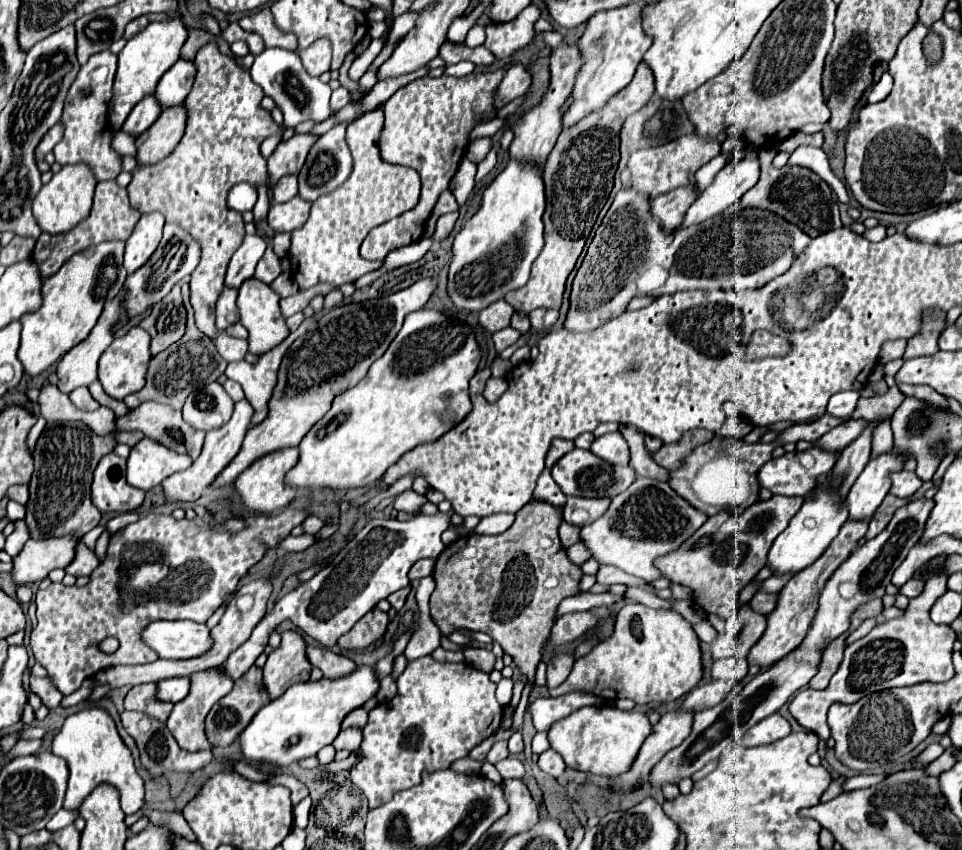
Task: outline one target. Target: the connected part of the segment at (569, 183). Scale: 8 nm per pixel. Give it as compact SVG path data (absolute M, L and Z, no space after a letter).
M637 67L633 81L613 95L601 111L593 111L579 121L579 125L567 127L567 133L561 133L557 145L547 157L545 163L545 195L547 195L547 209L543 215L545 223L545 247L541 255L535 259L531 267L531 279L525 287L509 291L505 301L523 313L531 313L533 309L547 307L559 309L563 301L565 281L573 271L577 257L581 255L585 241L591 233L593 223L597 221L599 211L603 209L611 187L613 177L619 163L619 133L623 121L639 111L653 95L653 73L643 67Z

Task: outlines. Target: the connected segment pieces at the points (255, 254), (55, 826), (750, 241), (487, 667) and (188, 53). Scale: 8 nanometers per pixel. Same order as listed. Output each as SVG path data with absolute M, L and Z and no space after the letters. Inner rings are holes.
M247 235L241 243L241 247L237 249L237 253L231 257L229 267L227 267L227 277L225 277L225 285L239 289L241 283L245 283L247 279L253 277L253 271L259 263L259 259L265 253L267 243L257 237L257 235Z
M61 809L61 811L57 811L55 815L53 815L53 819L47 823L47 831L51 831L51 833L55 833L55 831L59 831L59 829L63 829L63 827L67 827L69 823L73 823L73 819L75 819L75 815L73 813L69 813L69 811L65 811L65 809Z
M695 183L677 187L675 191L659 195L653 201L635 189L623 187L617 193L607 215L603 217L603 223L599 225L599 229L587 249L587 255L583 257L583 263L581 263L579 271L575 273L575 279L571 285L571 295L569 295L569 313L567 313L563 327L569 331L593 331L593 329L605 325L607 321L611 321L613 317L621 315L625 311L627 303L639 295L659 297L663 293L675 293L675 291L683 291L683 289L763 287L773 277L785 273L791 267L793 259L811 241L809 235L805 235L797 225L789 223L787 219L783 219L767 209L741 207L739 203L735 203L731 207L731 209L735 209L733 213L725 211L721 215L715 215L715 217L699 223L699 225L679 227L685 219L685 211L691 207L691 203L697 197L699 197L699 189L695 187Z
M468 647L464 651L465 662L473 668L490 673L494 669L495 655L483 648Z
M189 29L189 39L187 39L181 55L187 57L187 59L193 59L195 53L209 41L215 41L215 37L211 33L205 33L205 31L199 31L199 29Z

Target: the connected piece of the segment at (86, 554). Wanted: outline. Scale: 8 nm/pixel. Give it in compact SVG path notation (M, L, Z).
M79 543L79 549L77 549L77 555L73 559L73 563L65 569L65 573L69 575L75 575L75 577L81 577L81 575L91 575L99 565L99 559L93 551L89 551L83 543Z

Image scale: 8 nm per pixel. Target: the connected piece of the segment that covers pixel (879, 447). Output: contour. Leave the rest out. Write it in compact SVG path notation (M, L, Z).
M885 421L885 423L881 423L881 427L877 427L877 431L873 433L873 455L871 455L871 457L877 457L877 455L889 451L891 445L893 445L893 433L891 433L889 421Z

